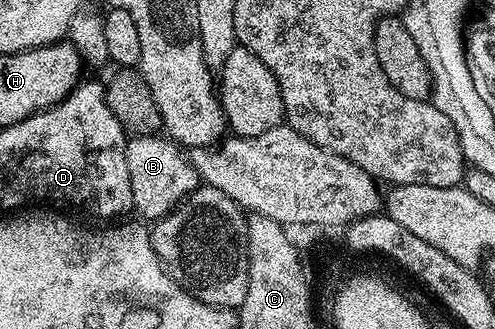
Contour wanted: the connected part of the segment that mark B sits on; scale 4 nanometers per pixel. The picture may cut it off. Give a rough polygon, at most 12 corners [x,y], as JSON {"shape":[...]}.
{"shape":[[149,134],[126,143],[133,209],[149,220],[197,190],[177,142]]}

